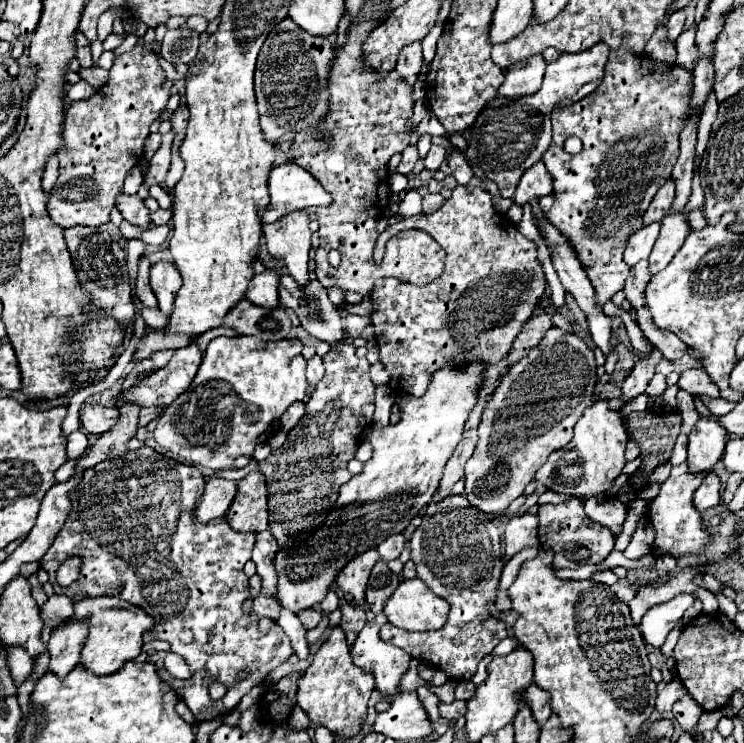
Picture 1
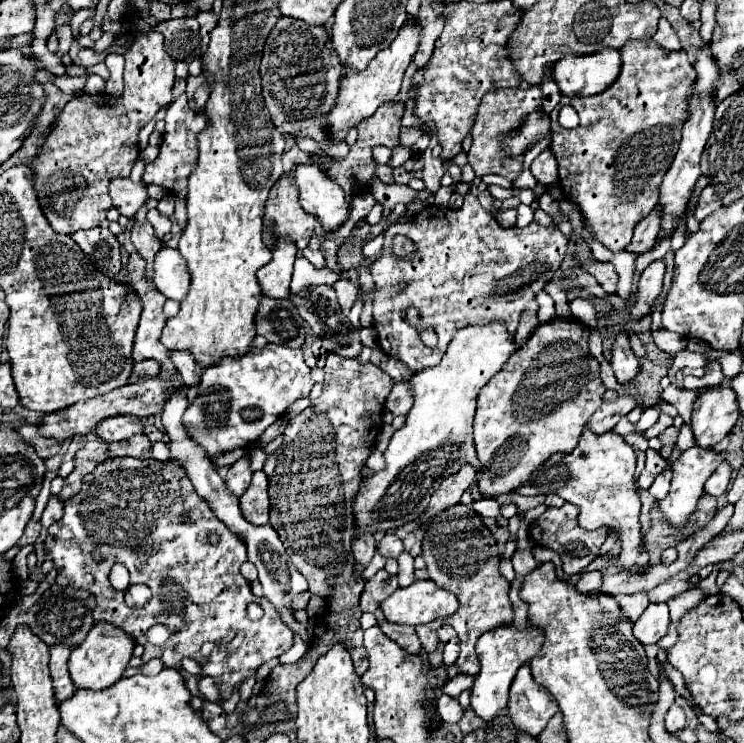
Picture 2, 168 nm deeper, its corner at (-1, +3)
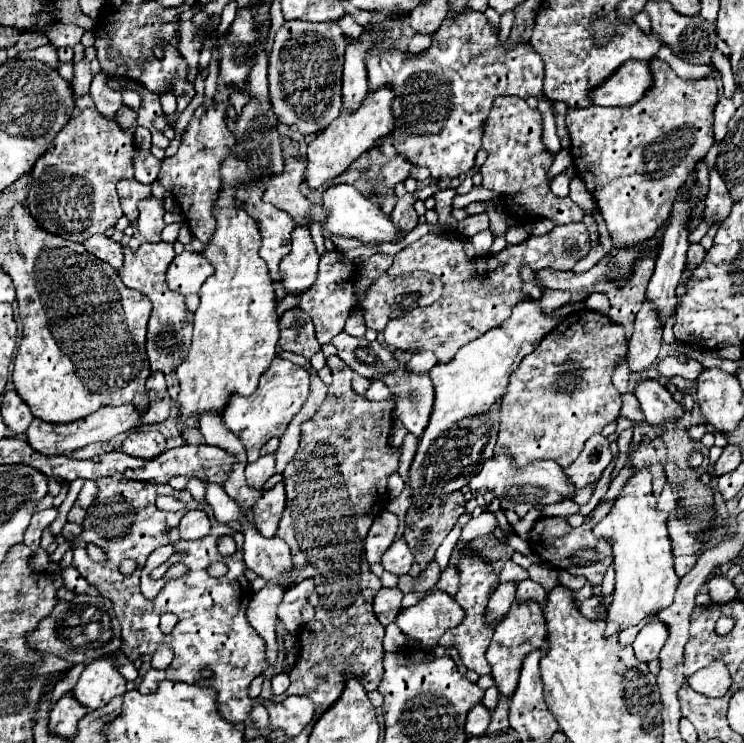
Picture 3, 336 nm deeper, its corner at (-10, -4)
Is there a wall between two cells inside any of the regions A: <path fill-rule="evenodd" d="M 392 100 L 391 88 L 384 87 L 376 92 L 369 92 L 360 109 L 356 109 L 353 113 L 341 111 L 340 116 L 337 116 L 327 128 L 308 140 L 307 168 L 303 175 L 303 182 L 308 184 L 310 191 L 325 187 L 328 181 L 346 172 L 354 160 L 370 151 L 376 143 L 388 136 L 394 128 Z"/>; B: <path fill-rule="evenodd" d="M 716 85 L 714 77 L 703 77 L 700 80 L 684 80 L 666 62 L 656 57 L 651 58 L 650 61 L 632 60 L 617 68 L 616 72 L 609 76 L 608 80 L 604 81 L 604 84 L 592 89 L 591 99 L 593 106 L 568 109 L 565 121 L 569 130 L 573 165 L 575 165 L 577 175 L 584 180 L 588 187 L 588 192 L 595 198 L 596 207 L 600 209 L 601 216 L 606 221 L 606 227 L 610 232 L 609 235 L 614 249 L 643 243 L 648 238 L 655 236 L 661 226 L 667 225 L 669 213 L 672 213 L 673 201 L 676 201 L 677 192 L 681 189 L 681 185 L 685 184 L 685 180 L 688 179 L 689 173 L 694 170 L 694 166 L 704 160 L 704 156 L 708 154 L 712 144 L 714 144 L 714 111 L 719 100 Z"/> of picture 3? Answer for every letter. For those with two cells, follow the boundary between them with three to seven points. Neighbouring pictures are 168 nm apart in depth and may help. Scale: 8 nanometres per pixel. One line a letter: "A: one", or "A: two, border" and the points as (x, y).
A: one
B: two, border (649, 61), (652, 84), (633, 104), (624, 107), (593, 105)

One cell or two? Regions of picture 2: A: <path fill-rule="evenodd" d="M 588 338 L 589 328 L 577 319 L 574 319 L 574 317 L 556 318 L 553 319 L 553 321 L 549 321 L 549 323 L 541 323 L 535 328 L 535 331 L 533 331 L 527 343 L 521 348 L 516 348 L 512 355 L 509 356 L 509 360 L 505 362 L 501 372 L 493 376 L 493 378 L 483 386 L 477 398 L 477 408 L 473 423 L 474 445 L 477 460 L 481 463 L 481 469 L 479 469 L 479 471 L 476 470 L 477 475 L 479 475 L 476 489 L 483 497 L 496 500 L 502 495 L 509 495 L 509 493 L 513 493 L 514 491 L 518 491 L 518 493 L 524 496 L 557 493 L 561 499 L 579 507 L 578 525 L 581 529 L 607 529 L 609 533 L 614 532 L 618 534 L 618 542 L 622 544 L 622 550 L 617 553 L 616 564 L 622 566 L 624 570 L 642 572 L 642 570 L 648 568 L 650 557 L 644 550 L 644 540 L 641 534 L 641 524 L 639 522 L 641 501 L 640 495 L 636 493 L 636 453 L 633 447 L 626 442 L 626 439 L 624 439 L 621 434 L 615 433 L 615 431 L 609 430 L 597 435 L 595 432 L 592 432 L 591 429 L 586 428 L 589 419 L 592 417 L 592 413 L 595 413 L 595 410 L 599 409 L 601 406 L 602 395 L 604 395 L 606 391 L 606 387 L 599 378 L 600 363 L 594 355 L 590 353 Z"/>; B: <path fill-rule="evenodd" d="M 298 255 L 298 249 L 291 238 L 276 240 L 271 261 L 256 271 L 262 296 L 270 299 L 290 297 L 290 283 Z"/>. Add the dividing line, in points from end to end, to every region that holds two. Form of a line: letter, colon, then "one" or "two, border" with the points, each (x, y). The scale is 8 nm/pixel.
A: two, border (585, 428), (581, 431), (576, 444), (569, 452), (554, 453), (548, 457), (516, 490)
B: one

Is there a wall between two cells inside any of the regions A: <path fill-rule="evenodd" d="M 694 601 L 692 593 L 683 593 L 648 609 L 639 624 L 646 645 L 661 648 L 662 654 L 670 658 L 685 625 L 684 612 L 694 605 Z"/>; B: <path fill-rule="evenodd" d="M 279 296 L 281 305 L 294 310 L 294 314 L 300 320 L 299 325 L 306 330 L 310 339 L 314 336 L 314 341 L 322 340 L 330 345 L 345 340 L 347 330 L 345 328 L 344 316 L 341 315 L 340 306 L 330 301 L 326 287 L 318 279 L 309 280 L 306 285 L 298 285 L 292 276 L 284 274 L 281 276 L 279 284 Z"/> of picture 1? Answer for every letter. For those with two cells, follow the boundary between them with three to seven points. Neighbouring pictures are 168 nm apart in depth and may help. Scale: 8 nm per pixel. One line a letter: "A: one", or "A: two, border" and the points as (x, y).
A: two, border (682, 619), (667, 634), (661, 648)
B: one

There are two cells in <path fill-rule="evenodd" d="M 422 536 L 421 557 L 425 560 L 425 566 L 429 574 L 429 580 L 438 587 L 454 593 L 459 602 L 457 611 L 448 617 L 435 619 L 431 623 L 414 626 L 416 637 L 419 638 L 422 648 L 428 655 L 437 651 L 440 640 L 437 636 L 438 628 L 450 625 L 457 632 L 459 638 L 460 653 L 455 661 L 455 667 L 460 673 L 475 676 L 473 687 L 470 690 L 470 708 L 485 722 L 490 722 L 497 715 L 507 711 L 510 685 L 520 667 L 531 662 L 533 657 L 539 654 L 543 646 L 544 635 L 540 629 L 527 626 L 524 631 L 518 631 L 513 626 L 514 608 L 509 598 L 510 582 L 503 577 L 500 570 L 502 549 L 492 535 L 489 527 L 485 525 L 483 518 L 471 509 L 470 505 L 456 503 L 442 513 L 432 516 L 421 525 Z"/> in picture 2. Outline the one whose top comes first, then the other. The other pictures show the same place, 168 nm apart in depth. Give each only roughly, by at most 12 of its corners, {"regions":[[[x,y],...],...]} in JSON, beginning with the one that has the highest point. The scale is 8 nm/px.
{"regions":[[[470,505],[421,525],[428,579],[453,615],[414,626],[425,652],[450,625],[476,676],[479,637],[513,626],[502,549]],[[501,626],[476,644],[470,708],[507,711],[510,685],[543,646],[540,629]]]}

